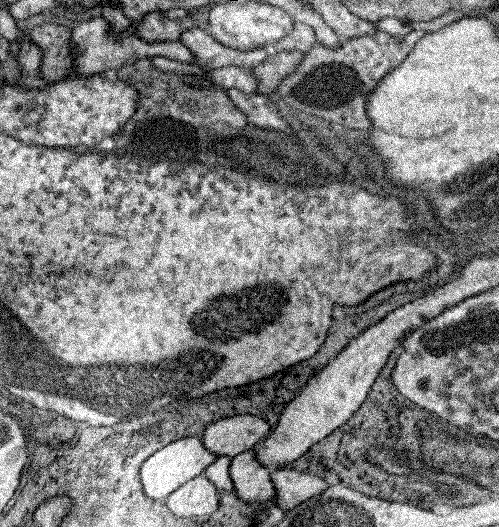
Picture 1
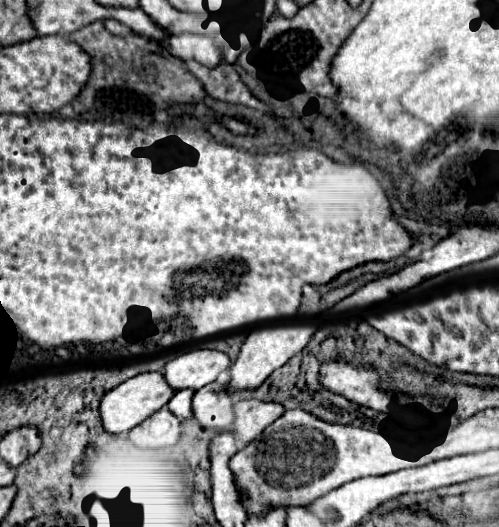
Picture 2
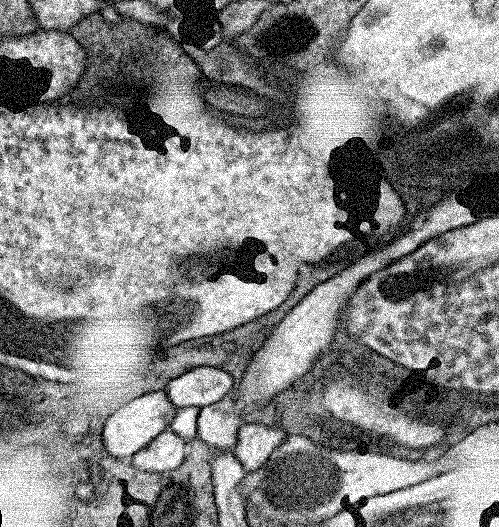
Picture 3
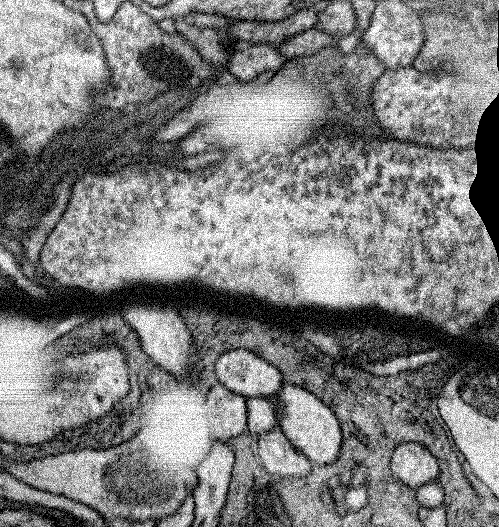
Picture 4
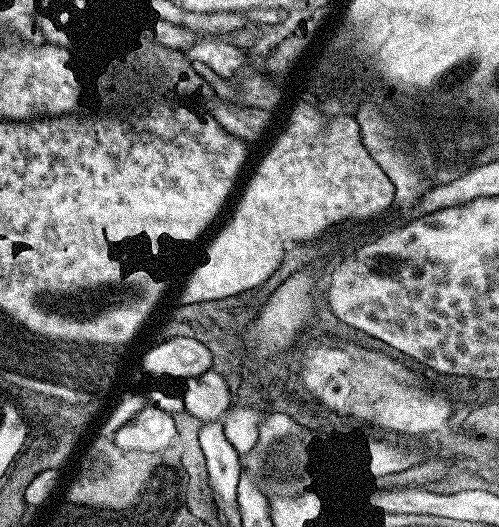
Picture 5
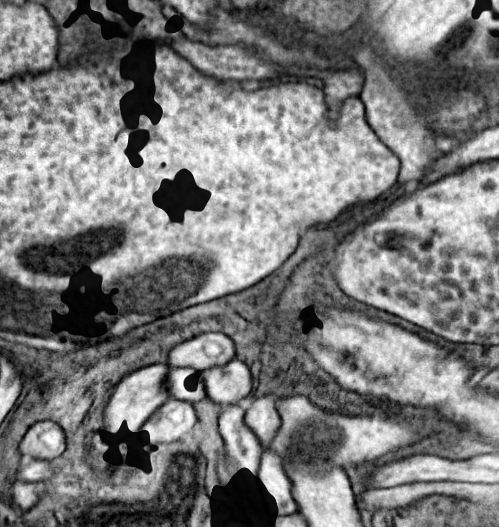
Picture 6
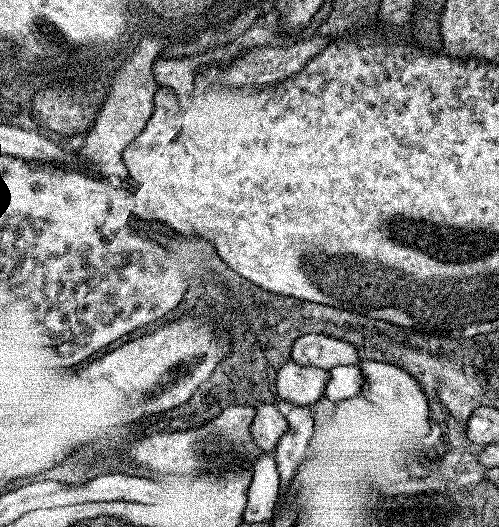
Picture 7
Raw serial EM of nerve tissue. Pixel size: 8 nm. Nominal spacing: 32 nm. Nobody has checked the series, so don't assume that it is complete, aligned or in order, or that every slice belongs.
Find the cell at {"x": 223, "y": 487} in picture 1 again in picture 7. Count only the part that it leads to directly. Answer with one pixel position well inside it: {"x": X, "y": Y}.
{"x": 346, "y": 383}

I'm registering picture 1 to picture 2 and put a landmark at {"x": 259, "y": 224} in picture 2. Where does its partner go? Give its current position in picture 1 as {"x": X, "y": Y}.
{"x": 295, "y": 253}

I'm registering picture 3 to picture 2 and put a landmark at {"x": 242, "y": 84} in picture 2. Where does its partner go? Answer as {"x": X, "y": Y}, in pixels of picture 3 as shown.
{"x": 238, "y": 65}

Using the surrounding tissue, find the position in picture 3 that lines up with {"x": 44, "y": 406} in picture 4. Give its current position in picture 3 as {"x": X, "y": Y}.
{"x": 399, "y": 416}

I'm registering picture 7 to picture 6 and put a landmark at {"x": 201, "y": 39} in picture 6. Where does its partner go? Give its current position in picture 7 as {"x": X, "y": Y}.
{"x": 295, "y": 41}

